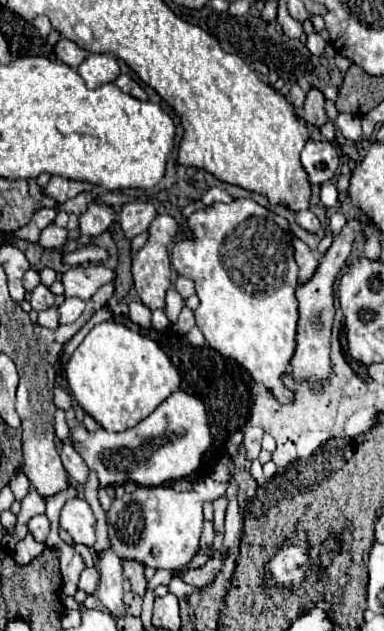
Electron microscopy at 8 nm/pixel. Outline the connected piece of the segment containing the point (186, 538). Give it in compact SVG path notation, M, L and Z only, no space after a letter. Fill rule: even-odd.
M210 477L193 483L190 492L176 492L172 486L138 486L134 494L124 494L122 498L112 500L108 512L108 532L110 544L120 558L140 560L152 568L180 568L188 564L196 550L198 538L204 528L202 506L211 495L220 495L228 482L217 483ZM144 520L144 528L142 528Z

